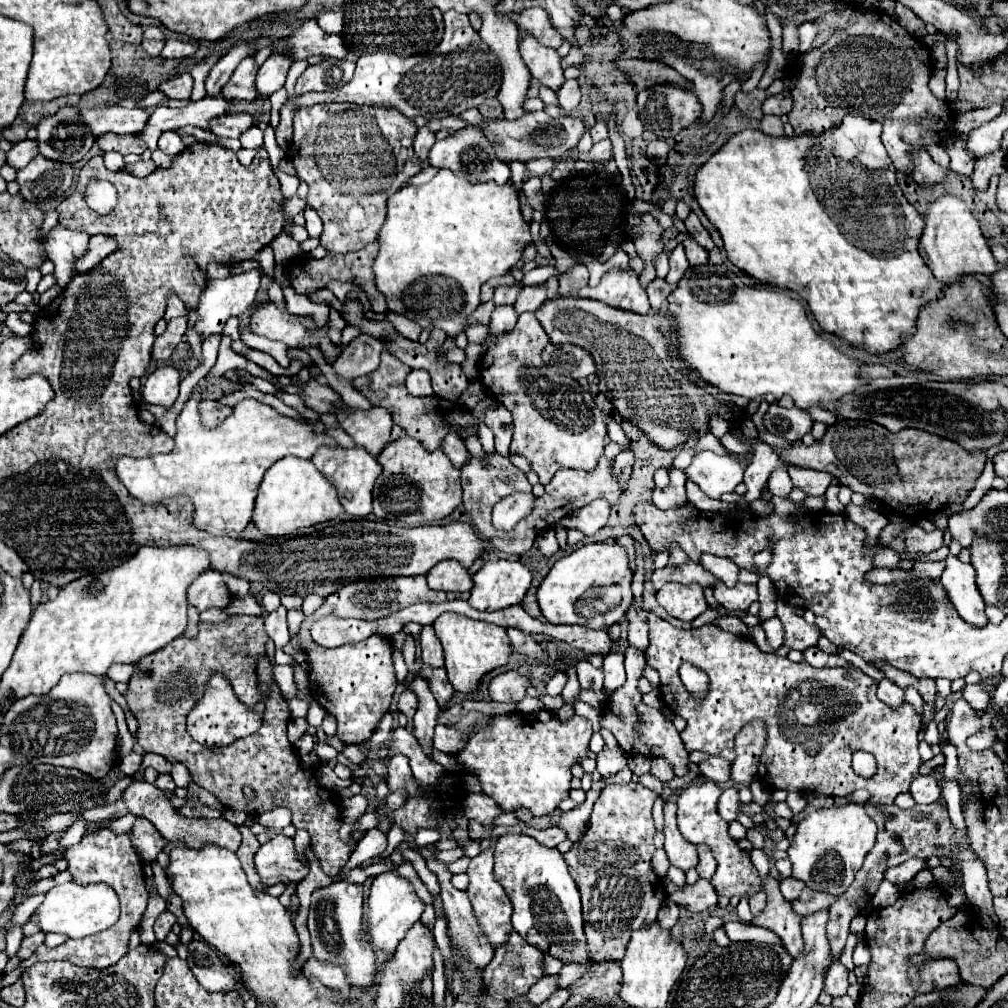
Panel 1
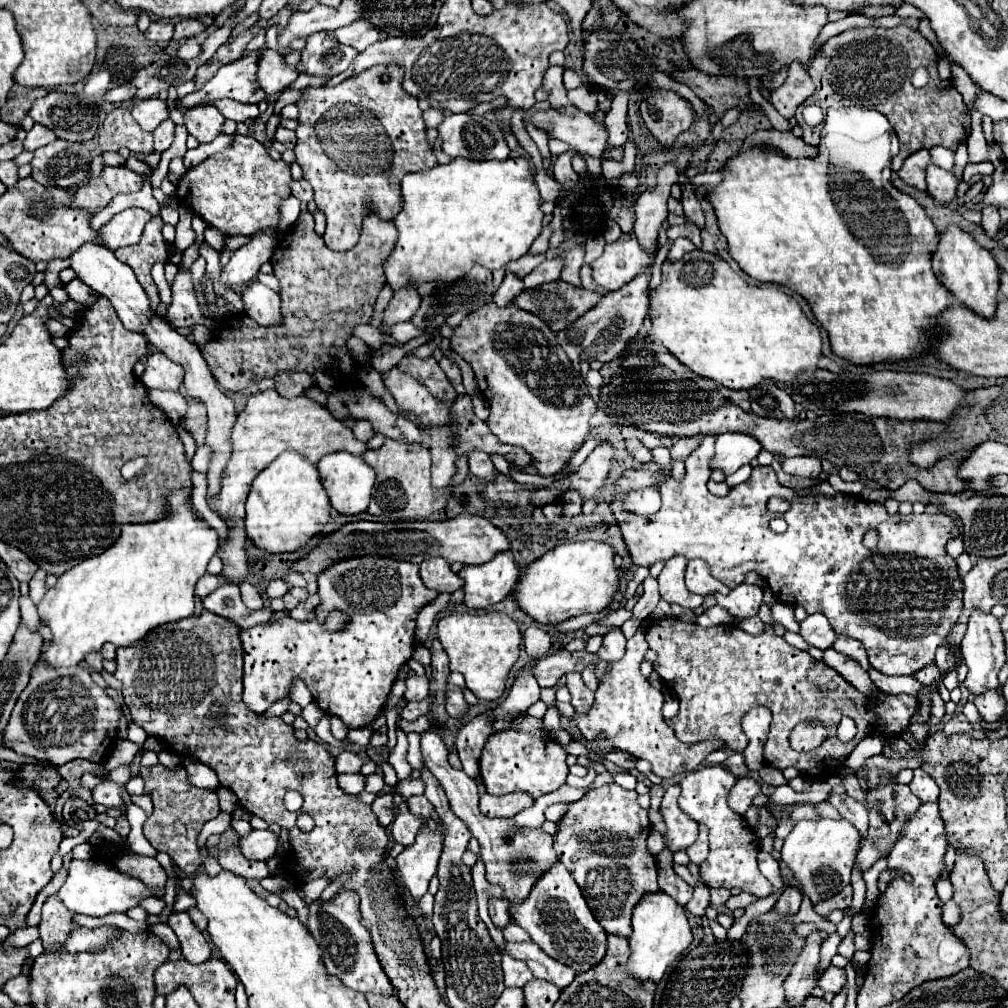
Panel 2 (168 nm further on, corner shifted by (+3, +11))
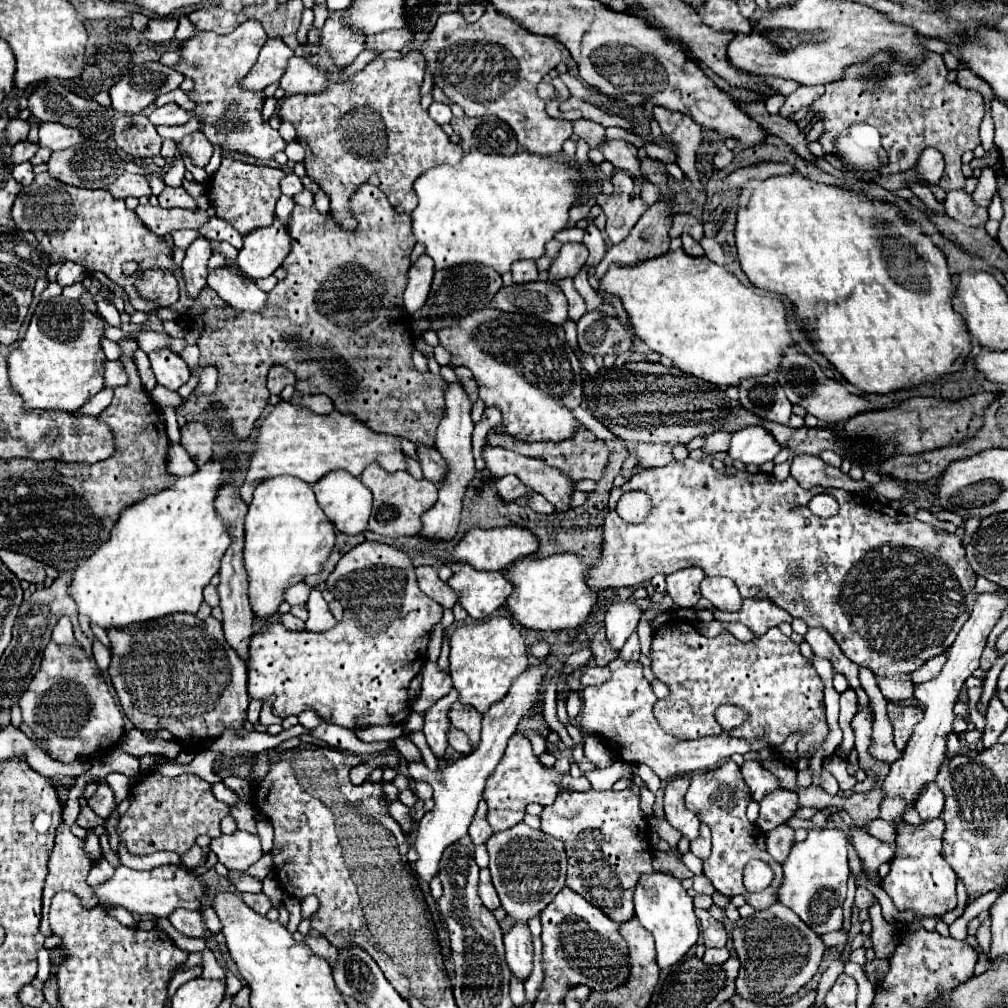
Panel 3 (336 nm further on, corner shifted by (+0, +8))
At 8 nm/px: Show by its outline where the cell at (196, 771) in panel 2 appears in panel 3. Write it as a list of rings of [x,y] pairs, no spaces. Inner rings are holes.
[[[222,782],[212,784],[212,794],[214,794],[220,802],[224,802],[224,804],[234,804],[234,802],[238,800],[238,796],[236,796],[232,790],[228,790]]]

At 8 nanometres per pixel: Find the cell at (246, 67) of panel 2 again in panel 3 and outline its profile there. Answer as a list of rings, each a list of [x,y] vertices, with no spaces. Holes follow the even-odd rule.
[[[278,38],[268,40],[262,46],[262,52],[258,56],[256,66],[252,68],[252,72],[248,72],[242,80],[240,86],[242,90],[248,92],[262,92],[266,86],[278,82],[282,78],[282,70],[286,66],[286,60],[294,56],[294,52]]]

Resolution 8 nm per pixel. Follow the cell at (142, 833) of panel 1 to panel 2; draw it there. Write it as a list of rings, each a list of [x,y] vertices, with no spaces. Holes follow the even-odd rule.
[[[181,765],[143,767],[139,775],[145,781],[143,793],[151,795],[151,801],[153,801],[153,815],[143,825],[145,839],[157,851],[165,851],[173,859],[173,863],[181,871],[185,871],[185,875],[189,875],[189,877],[197,875],[203,865],[203,853],[197,849],[197,835],[209,819],[215,819],[219,815],[217,793],[191,785],[187,771]]]

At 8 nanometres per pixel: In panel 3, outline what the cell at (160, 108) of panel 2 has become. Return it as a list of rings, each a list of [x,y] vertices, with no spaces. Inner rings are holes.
[[[248,20],[240,24],[234,32],[224,36],[216,32],[202,32],[186,40],[180,46],[182,62],[174,66],[174,69],[196,82],[196,88],[190,92],[190,99],[196,103],[196,110],[186,112],[176,104],[166,104],[166,106],[154,108],[148,114],[148,120],[154,126],[180,126],[180,124],[186,124],[192,116],[198,116],[208,126],[214,126],[218,122],[218,128],[224,134],[224,142],[214,142],[214,144],[222,144],[224,150],[246,152],[260,160],[268,160],[276,152],[282,152],[286,142],[282,140],[278,130],[272,130],[268,124],[262,122],[264,94],[244,92],[238,84],[238,80],[244,78],[246,72],[250,72],[250,68],[256,64],[258,52],[266,40],[268,36],[264,28],[258,24],[258,20]]]

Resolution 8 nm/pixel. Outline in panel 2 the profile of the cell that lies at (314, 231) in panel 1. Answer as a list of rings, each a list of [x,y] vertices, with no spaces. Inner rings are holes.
[[[305,179],[293,181],[293,183],[291,183],[291,193],[293,193],[301,203],[307,203],[307,201],[313,199],[313,189],[311,189],[311,185],[309,185]]]

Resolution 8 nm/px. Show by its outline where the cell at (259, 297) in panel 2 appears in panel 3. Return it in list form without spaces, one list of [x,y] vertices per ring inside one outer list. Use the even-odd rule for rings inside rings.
[[[224,264],[208,276],[208,286],[236,310],[260,312],[268,304],[268,294],[260,290],[254,280],[234,274],[234,264]]]

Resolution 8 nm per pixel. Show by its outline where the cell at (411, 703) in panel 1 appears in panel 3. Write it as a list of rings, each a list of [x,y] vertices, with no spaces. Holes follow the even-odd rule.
[[[430,660],[424,664],[422,676],[424,676],[424,680],[422,680],[420,696],[416,698],[416,704],[412,706],[412,710],[416,710],[416,712],[426,712],[436,700],[446,696],[452,688],[448,670],[438,670],[438,666]]]

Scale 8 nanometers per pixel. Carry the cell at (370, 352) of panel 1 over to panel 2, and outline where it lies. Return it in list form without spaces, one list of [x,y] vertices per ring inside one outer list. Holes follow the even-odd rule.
[[[405,285],[403,289],[399,289],[395,293],[395,297],[391,299],[391,305],[385,311],[385,319],[383,319],[381,331],[385,335],[389,335],[385,331],[387,327],[391,327],[393,323],[399,323],[399,321],[409,321],[415,315],[415,311],[419,309],[419,303],[421,303],[421,297],[411,285]]]

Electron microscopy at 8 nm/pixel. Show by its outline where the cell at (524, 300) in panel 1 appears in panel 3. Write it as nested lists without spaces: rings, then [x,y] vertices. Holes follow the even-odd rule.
[[[564,244],[558,252],[558,256],[554,258],[552,266],[548,268],[548,278],[546,282],[554,284],[558,280],[564,278],[572,278],[580,272],[580,268],[584,266],[588,258],[588,250],[584,244]]]

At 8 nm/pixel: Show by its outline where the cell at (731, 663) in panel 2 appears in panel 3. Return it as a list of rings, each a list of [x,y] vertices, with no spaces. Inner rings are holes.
[[[668,622],[654,632],[650,658],[652,658],[652,672],[660,682],[668,684],[670,688],[670,698],[656,702],[654,716],[668,734],[680,740],[720,734],[722,726],[716,722],[714,714],[724,704],[738,706],[746,712],[744,724],[730,730],[730,736],[734,738],[768,740],[772,748],[778,748],[792,732],[796,730],[810,732],[810,738],[802,740],[800,758],[812,756],[818,750],[818,746],[824,742],[824,736],[830,734],[830,726],[826,722],[826,710],[824,710],[824,682],[816,674],[814,666],[800,654],[798,644],[792,642],[788,636],[784,636],[778,628],[770,628],[764,636],[752,642],[742,642],[730,632],[722,632],[716,638],[706,638],[688,622],[678,622],[678,624]],[[806,742],[810,746],[804,750]]]

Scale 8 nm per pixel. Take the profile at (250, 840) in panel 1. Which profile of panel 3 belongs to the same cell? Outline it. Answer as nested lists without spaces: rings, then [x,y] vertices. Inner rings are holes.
[[[258,892],[258,894],[242,894],[242,900],[252,908],[256,910],[258,914],[266,914],[270,908],[272,908],[272,900],[264,894],[264,892]]]

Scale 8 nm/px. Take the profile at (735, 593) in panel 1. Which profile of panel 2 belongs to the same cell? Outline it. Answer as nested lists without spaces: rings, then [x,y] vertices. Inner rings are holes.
[[[739,585],[735,591],[731,591],[727,597],[715,595],[717,605],[721,605],[729,615],[737,619],[747,619],[755,617],[761,603],[763,603],[763,591],[757,585]]]

